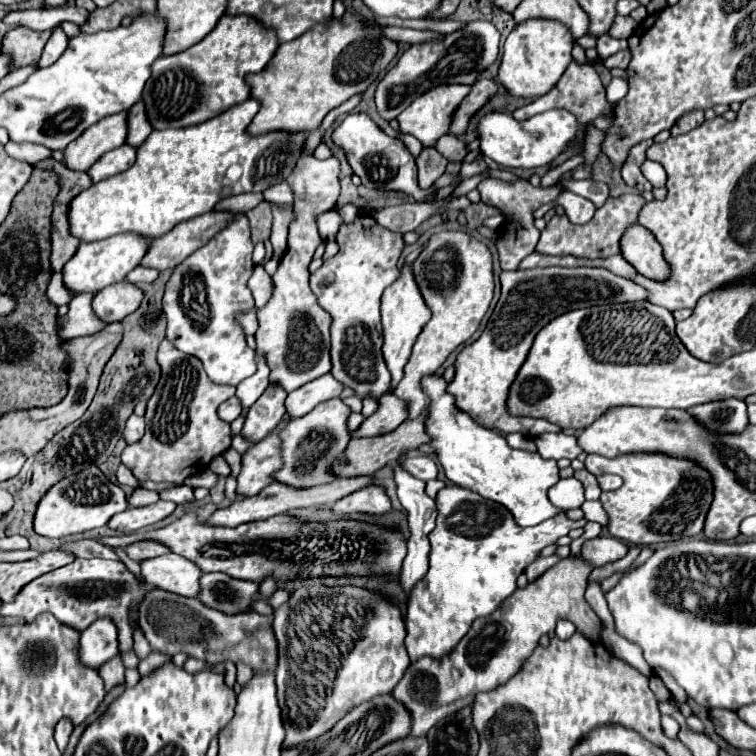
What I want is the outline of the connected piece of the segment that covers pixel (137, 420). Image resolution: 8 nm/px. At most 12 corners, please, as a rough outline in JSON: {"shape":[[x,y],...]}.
{"shape":[[132,415],[126,421],[124,441],[136,443],[144,435],[144,417]]}

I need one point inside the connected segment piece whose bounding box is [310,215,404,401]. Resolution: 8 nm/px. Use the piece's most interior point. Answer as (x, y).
(349, 286)

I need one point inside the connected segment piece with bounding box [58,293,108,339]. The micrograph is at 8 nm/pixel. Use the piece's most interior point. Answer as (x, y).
(81, 321)

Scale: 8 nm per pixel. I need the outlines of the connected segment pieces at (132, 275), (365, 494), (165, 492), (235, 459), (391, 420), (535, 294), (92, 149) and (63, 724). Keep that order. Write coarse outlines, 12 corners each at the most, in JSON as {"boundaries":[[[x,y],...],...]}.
{"boundaries":[[[136,267],[126,279],[136,283],[152,283],[156,269]],[[380,485],[336,501],[332,511],[380,517],[392,505]],[[170,487],[158,491],[162,501],[190,503],[192,487]],[[231,446],[223,457],[237,477],[241,471],[241,455]],[[392,393],[352,437],[374,437],[394,431],[408,419],[408,403]],[[594,267],[502,271],[494,323],[456,357],[456,407],[504,435],[562,429],[506,399],[566,311],[646,301]],[[128,111],[100,119],[66,147],[66,167],[88,171],[124,145]],[[62,719],[56,725],[56,743],[64,753],[72,735],[72,723]]]}

